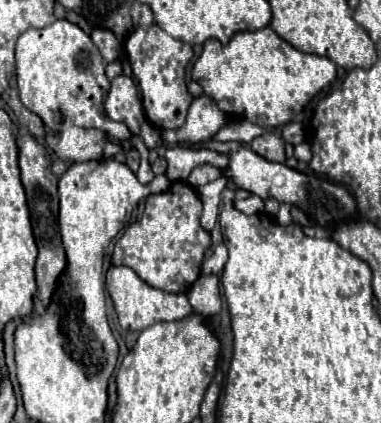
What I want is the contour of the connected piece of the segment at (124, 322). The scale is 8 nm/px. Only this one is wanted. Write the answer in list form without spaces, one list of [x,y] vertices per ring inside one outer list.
[[[110,267],[110,271],[106,273],[106,283],[108,283],[108,293],[114,301],[116,313],[118,313],[118,321],[122,329],[126,331],[140,333],[154,323],[180,321],[192,313],[192,307],[184,293],[166,293],[166,291],[154,289],[146,285],[142,279],[138,279],[138,275],[128,267]]]

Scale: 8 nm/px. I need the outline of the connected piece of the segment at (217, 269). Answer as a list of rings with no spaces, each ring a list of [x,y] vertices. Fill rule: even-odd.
[[[224,243],[216,246],[213,250],[212,255],[205,259],[201,265],[201,273],[208,274],[218,274],[220,273],[228,259],[228,251]]]

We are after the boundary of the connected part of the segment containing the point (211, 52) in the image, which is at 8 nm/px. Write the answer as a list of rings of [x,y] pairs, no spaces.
[[[264,27],[258,31],[236,33],[228,45],[222,45],[216,39],[206,41],[202,55],[196,59],[192,67],[192,79],[202,85],[206,97],[212,97],[216,105],[220,105],[222,113],[246,119],[268,129],[290,123],[322,87],[336,79],[336,65],[328,57],[308,55],[294,49],[290,43],[280,39],[270,27]]]

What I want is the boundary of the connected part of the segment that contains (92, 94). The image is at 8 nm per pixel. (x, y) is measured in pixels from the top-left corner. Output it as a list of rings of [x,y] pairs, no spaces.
[[[60,19],[44,29],[28,29],[16,43],[18,89],[26,109],[36,113],[54,133],[62,133],[68,127],[100,129],[126,143],[130,139],[128,127],[108,119],[104,113],[104,99],[110,89],[104,67],[106,63],[92,39],[70,21]]]

